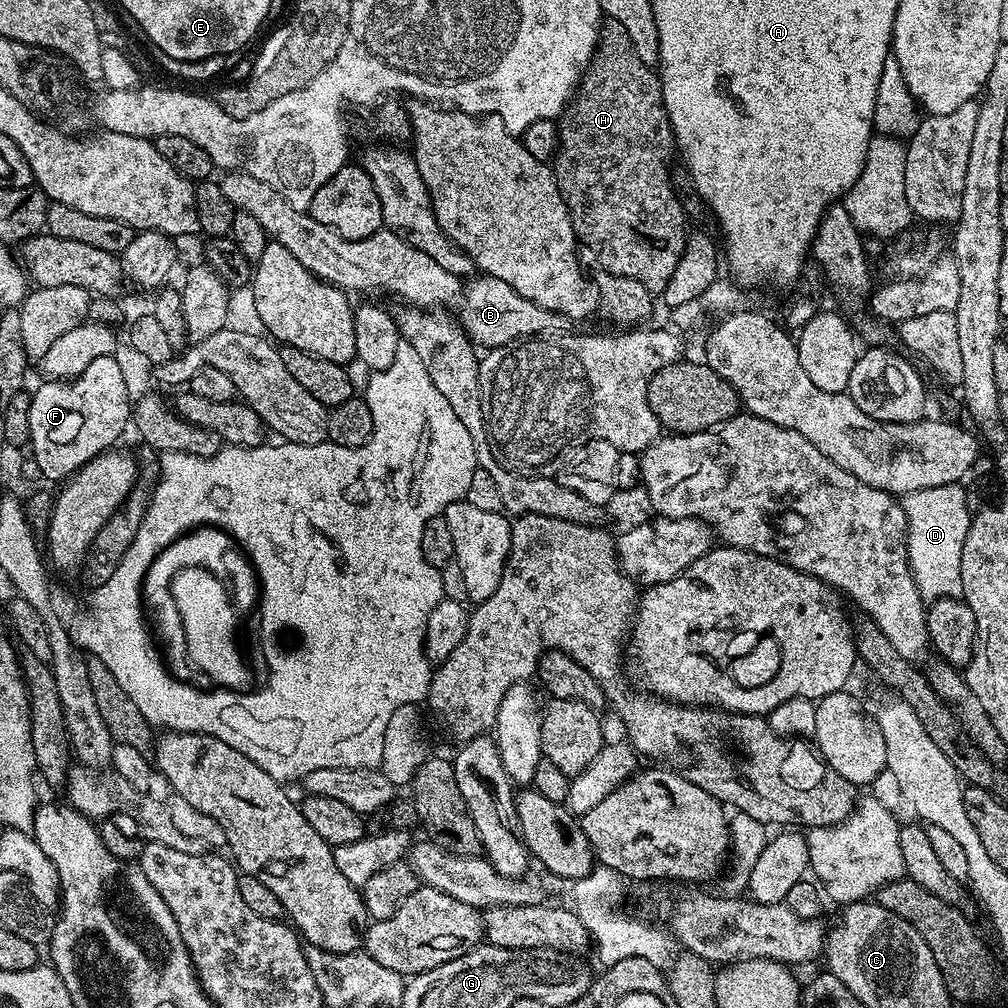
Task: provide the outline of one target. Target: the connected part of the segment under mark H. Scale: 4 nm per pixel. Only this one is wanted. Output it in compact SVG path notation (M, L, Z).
M605 19L601 23L592 60L588 64L588 69L584 71L583 76L580 78L580 87L576 89L576 95L572 97L568 107L565 108L563 116L559 117L558 127L559 144L554 155L554 175L558 190L568 207L568 213L576 231L577 241L583 247L585 244L596 255L596 260L600 263L599 267L603 271L618 274L622 278L634 278L634 282L642 282L642 286L646 286L654 294L663 293L664 288L668 285L670 274L674 274L674 266L678 266L678 258L682 258L682 250L686 246L690 235L689 221L686 219L680 205L680 199L674 192L670 180L670 165L674 160L672 152L674 156L676 135L672 133L670 118L666 114L659 75L654 71L653 65L642 62L642 58L638 58L638 54L634 54L634 42L630 42L626 29L618 22Z

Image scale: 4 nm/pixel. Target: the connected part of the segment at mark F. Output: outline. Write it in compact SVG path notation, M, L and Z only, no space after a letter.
M115 355L94 358L73 380L49 379L44 382L48 384L32 392L28 444L32 448L31 459L36 461L45 481L67 481L83 464L109 451L124 427L129 427L134 404L128 401L128 380L116 359Z

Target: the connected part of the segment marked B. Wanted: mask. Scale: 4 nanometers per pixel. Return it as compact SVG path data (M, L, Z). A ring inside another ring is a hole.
M483 274L473 275L463 285L459 304L459 327L473 345L484 350L513 344L515 340L531 340L533 336L560 334L570 324L565 316L546 310L546 306L538 306L538 302L530 302L530 298L522 298L522 294L506 286L506 282Z

